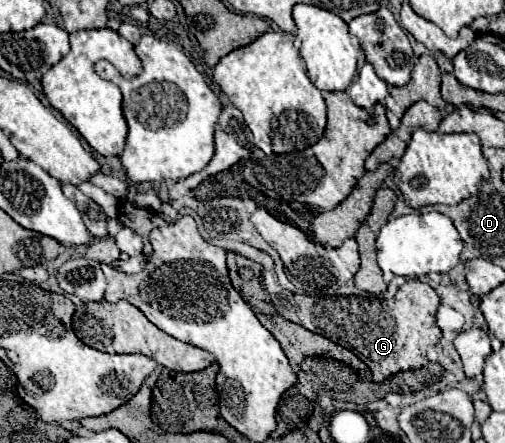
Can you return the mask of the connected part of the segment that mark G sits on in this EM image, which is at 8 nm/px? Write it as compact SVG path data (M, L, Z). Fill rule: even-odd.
M209 237L209 241L223 247L225 251L233 251L247 259L259 261L263 265L263 283L271 295L275 309L287 321L299 323L305 329L309 329L317 335L323 335L323 337L331 339L333 343L357 353L357 357L361 361L365 361L365 365L371 369L373 381L377 381L377 383L399 371L419 369L419 367L427 365L427 357L425 357L427 349L441 339L441 329L435 323L435 313L437 313L441 299L437 297L435 289L429 283L423 283L419 279L407 279L399 287L397 295L389 301L389 305L381 305L381 301L377 297L355 295L307 297L307 295L291 293L279 285L275 269L273 269L273 259L267 253L263 253L247 243L241 243L241 241L229 241L229 239L213 241L211 237Z

